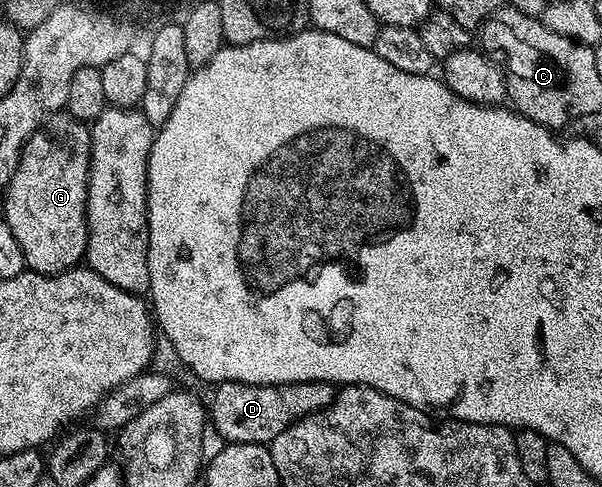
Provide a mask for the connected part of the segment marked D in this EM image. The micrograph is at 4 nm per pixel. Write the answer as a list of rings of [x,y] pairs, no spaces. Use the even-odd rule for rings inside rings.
[[[220,381],[209,401],[209,423],[227,443],[267,445],[296,419],[327,408],[336,390],[325,381],[301,381],[290,385],[250,385],[244,381]]]

